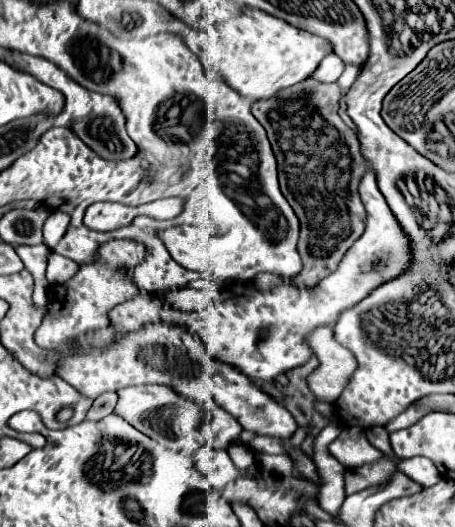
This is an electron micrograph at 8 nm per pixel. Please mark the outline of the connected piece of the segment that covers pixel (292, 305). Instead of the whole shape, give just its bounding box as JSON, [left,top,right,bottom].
[81,169,413,381]

